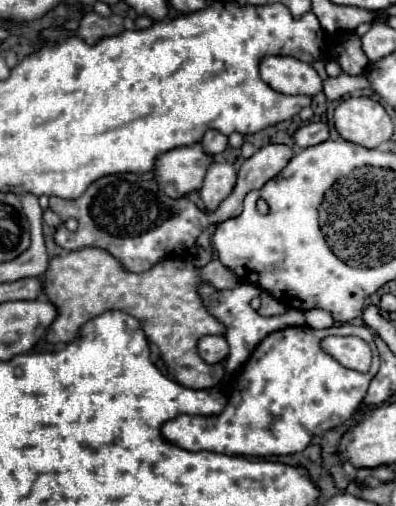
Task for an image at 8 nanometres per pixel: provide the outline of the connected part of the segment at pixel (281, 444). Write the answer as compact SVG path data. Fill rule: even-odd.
M340 324L340 326L332 326L332 328L324 328L324 330L314 330L310 326L292 326L292 328L276 330L276 332L268 334L258 344L254 354L246 362L246 366L230 382L228 406L224 408L222 414L218 414L214 418L182 414L182 416L178 416L162 426L162 436L168 442L172 442L180 448L186 448L186 450L212 450L212 452L220 452L220 454L286 456L286 454L302 452L312 442L316 428L320 434L320 432L326 432L330 428L342 426L356 412L362 398L366 396L370 380L378 372L378 366L380 366L378 350L376 350L376 344L372 340L372 332L368 326ZM332 334L334 336L358 336L370 344L374 360L372 360L372 366L366 374L344 368L336 358L332 358L328 352L322 350L322 346L320 346L322 338L332 336Z

